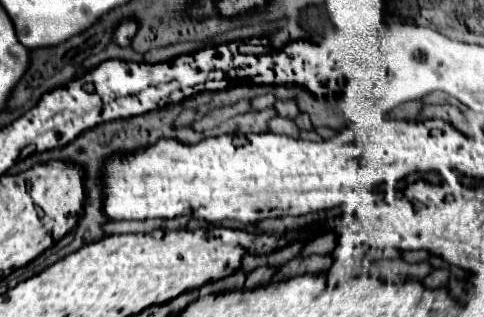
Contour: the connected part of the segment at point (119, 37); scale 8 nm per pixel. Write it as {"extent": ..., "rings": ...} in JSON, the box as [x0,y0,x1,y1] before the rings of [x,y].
{"extent":[114,19,136,47],"rings":[[[126,19],[126,21],[122,21],[120,27],[116,29],[114,41],[116,41],[118,45],[122,45],[122,47],[124,47],[124,45],[130,45],[134,33],[136,33],[136,21],[134,21],[134,19]]]}

